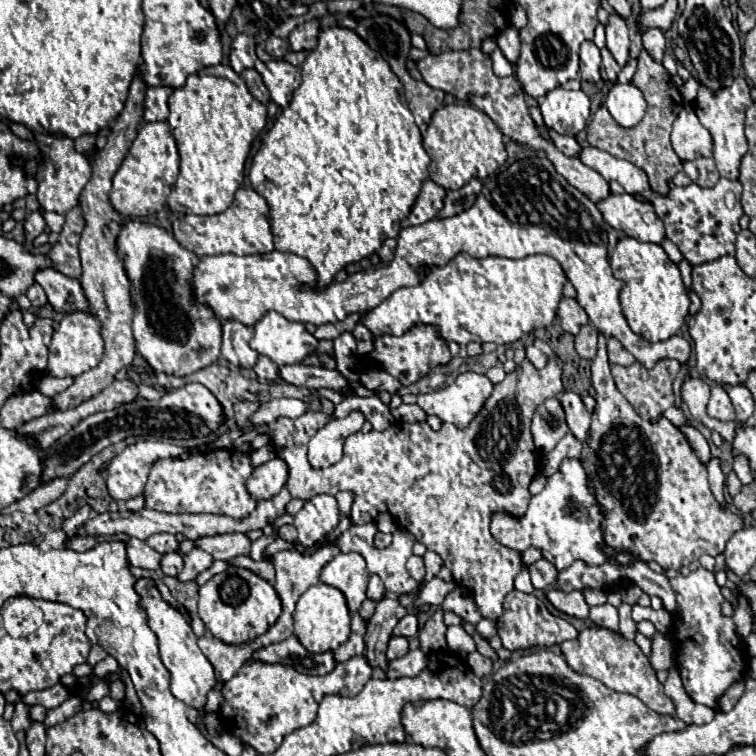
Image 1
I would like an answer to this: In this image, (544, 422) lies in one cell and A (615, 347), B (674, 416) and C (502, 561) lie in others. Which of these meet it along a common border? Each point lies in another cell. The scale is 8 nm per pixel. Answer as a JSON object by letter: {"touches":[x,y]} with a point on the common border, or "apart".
{"A":"apart","B":"apart","C":{"touches":[531,422]}}

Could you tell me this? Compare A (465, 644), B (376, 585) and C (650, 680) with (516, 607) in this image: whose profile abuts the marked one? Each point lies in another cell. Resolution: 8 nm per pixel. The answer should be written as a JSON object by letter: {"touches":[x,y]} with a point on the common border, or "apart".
{"A":"apart","B":"apart","C":{"touches":[570,639]}}

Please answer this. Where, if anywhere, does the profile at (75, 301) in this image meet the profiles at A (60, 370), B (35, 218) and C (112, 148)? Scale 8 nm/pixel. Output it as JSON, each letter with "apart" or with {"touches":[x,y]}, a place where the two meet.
{"A":{"touches":[79,310]},"B":"apart","C":{"touches":[85,295]}}

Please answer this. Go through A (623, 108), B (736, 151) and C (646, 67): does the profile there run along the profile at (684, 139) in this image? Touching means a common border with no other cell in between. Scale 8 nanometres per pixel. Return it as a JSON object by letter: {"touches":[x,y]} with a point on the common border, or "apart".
{"A":"apart","B":{"touches":[703,125]},"C":{"touches":[672,147]}}

